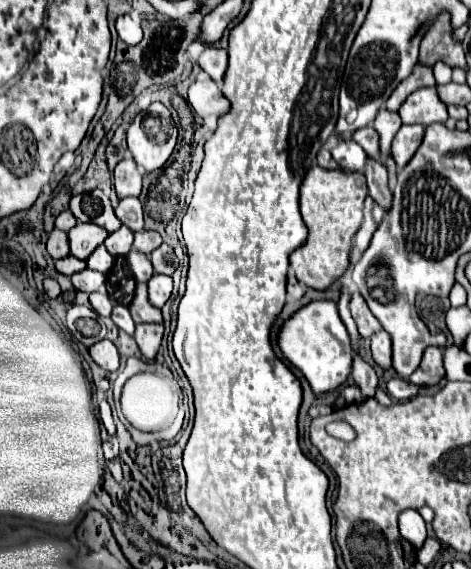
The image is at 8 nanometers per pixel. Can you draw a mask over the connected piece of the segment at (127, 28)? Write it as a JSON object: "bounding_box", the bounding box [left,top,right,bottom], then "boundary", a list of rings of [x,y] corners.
{"bounding_box":[116,16,142,46],"boundary":[[[120,16],[116,20],[116,32],[128,46],[134,46],[134,44],[138,44],[142,40],[140,24],[134,22],[130,16]]]}

